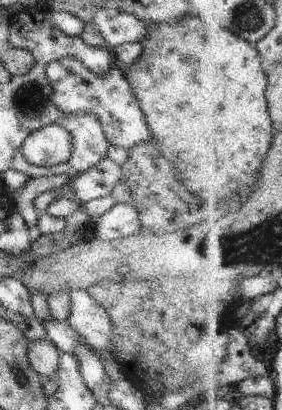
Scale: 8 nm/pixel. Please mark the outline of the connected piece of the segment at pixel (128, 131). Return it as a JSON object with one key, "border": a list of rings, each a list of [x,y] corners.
{"border":[[[76,57],[56,58],[45,71],[52,87],[51,101],[61,113],[97,117],[107,141],[116,147],[123,147],[127,152],[151,139],[145,114],[127,81],[126,70],[117,61],[111,65],[105,77],[97,77]]]}

